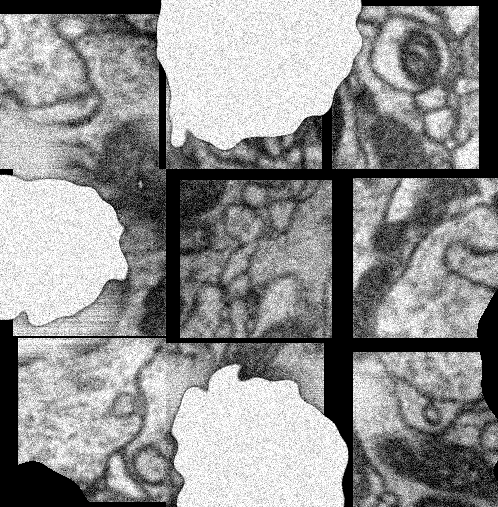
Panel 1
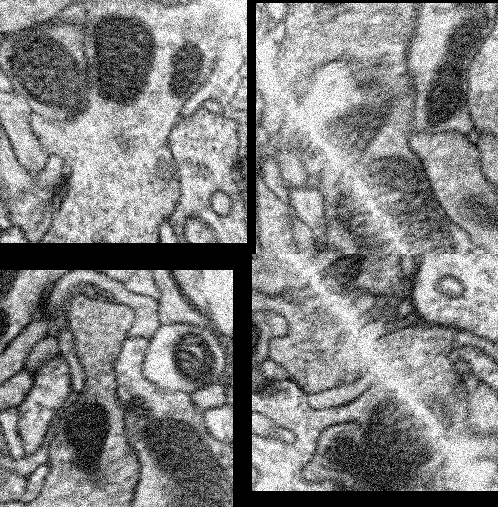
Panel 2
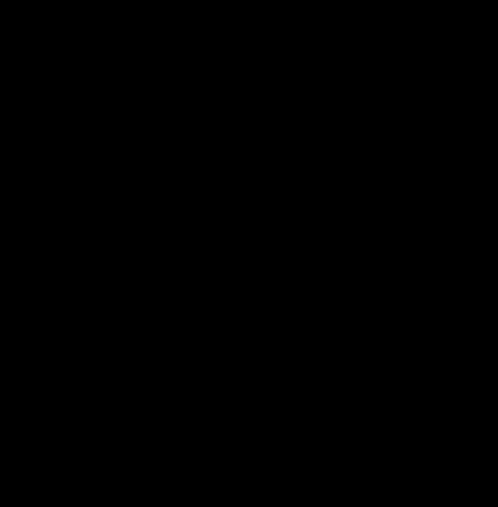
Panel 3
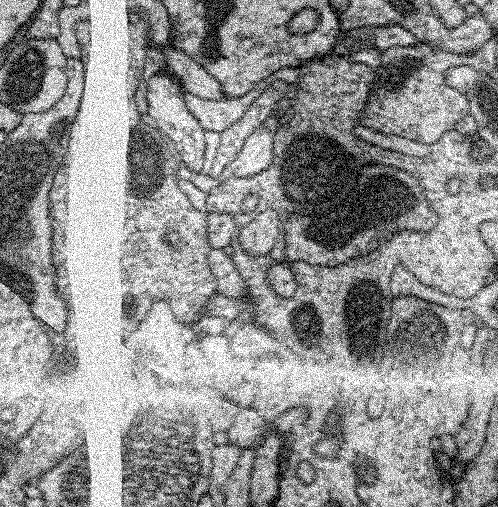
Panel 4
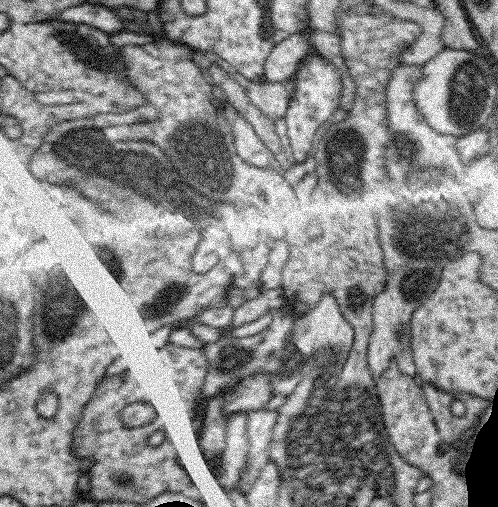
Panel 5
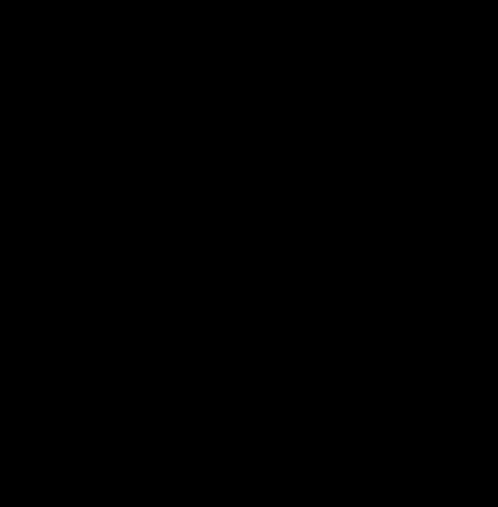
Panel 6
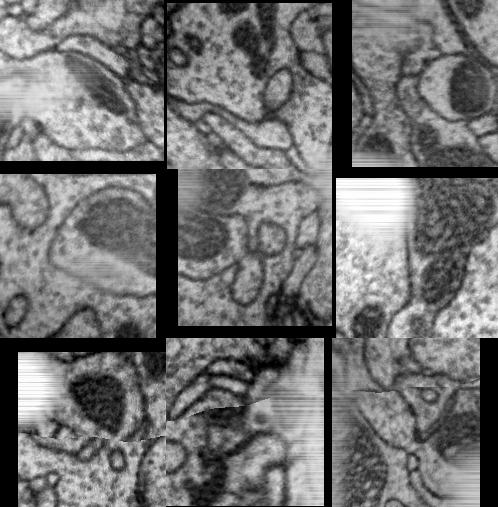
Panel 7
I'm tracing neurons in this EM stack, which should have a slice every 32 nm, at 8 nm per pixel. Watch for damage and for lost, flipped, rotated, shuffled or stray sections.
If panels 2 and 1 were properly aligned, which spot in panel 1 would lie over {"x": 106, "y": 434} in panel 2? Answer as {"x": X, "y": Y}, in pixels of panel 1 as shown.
{"x": 341, "y": 126}

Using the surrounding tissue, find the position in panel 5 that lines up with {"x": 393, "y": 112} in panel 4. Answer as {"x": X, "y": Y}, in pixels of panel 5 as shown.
{"x": 96, "y": 89}

